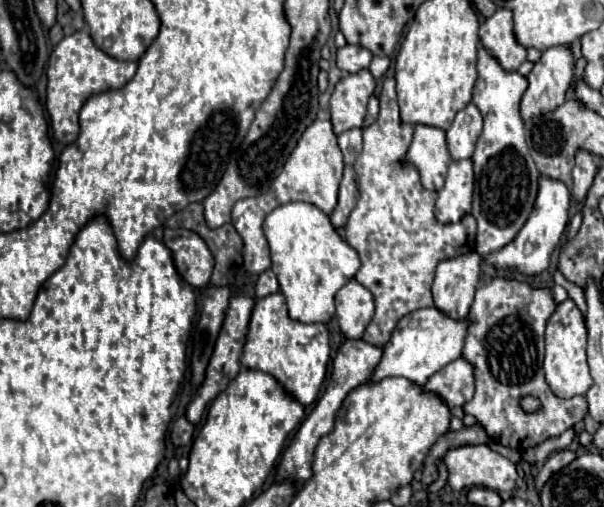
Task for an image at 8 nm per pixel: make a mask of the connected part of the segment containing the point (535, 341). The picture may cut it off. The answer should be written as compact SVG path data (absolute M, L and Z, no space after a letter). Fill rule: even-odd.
M501 277L477 289L469 311L469 327L461 357L475 369L475 395L463 405L463 411L473 415L493 441L517 451L561 435L587 415L585 397L559 399L543 379L543 337L553 311L555 301L549 289L533 289L527 283ZM523 395L537 397L541 401L541 411L525 413L519 407L519 397Z

